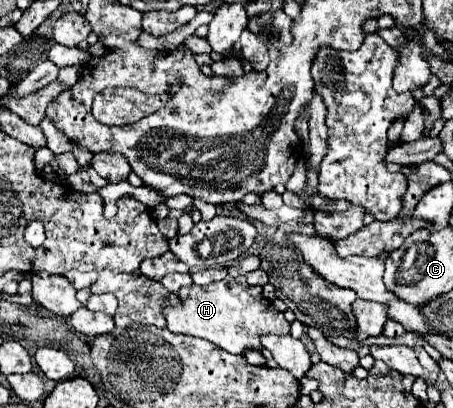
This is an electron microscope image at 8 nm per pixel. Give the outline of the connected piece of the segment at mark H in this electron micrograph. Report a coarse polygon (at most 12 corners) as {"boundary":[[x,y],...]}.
{"boundary":[[226,277],[180,289],[168,329],[232,355],[290,333],[260,285]]}

